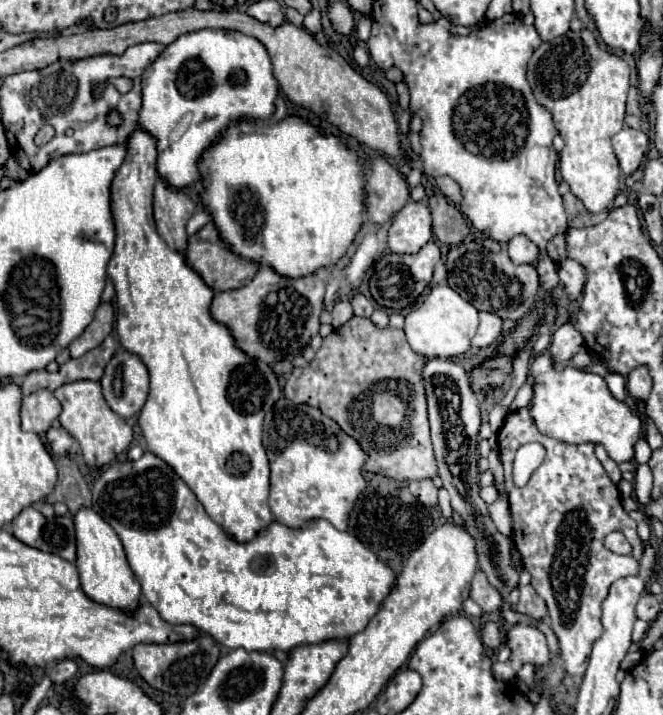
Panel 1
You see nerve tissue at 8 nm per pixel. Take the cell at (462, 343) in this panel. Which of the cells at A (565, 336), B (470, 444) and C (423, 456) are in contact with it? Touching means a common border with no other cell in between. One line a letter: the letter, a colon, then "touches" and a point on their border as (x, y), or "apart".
A: apart
B: touches (441, 358)
C: touches (410, 346)

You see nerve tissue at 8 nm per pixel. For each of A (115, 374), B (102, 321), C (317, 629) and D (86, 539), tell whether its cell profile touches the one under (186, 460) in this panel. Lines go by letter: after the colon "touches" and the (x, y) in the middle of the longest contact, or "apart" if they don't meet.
A: touches (145, 370)
B: touches (115, 317)
C: touches (201, 503)
D: apart

